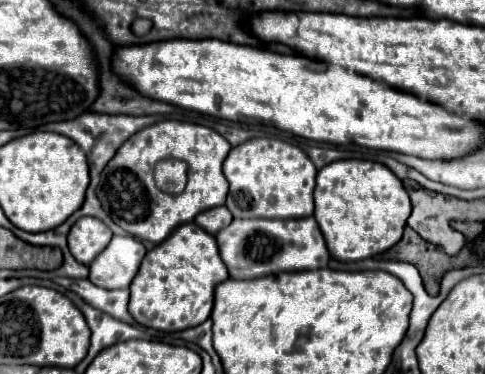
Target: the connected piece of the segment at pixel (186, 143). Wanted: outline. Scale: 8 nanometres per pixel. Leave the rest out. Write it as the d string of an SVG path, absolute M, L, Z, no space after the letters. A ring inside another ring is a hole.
M177 120L151 124L135 132L135 136L131 136L127 144L123 144L123 148L119 148L119 152L111 158L101 174L97 196L103 210L115 220L115 224L143 240L159 244L181 224L193 222L199 212L225 204L229 182L223 176L221 166L229 150L231 144L207 126ZM165 158L175 158L189 164L189 182L185 192L179 196L169 196L155 186L153 166Z

